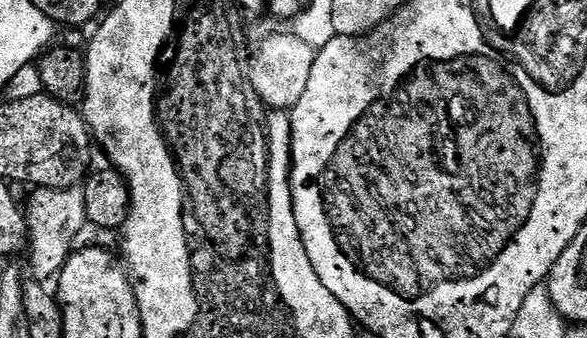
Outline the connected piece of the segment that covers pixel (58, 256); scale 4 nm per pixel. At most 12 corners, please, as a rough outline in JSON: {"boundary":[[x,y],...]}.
{"boundary":[[34,188],[31,277],[54,280],[86,225],[85,192]]}

